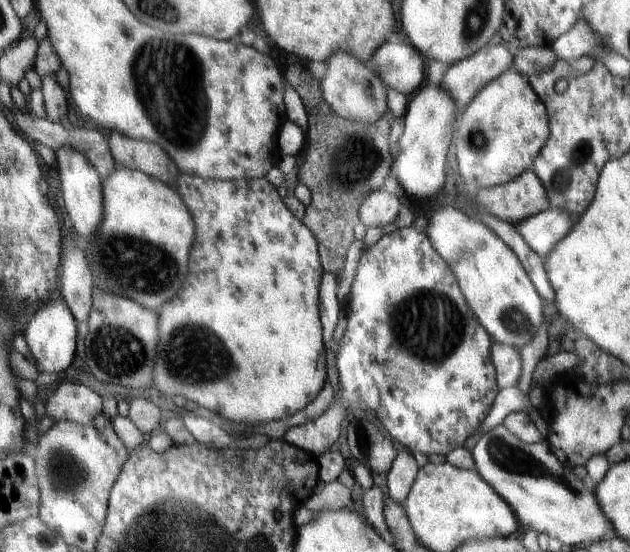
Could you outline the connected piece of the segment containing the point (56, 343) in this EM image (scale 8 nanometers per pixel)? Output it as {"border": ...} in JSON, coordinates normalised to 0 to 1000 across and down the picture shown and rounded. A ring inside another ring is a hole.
{"border":[[[102,536],[87,549],[67,554],[46,583],[38,601],[49,645],[60,659],[62,674],[102,674],[124,645],[124,580],[103,547]]]}

